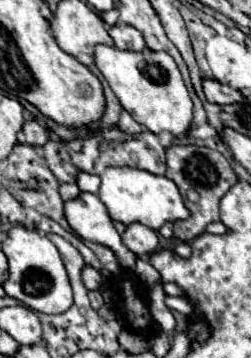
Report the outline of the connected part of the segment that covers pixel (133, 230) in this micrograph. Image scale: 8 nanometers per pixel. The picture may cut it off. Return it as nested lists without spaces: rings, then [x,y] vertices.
[[[140,223],[128,225],[120,237],[122,237],[124,247],[128,247],[134,255],[148,255],[148,253],[154,253],[158,247],[156,231]]]

